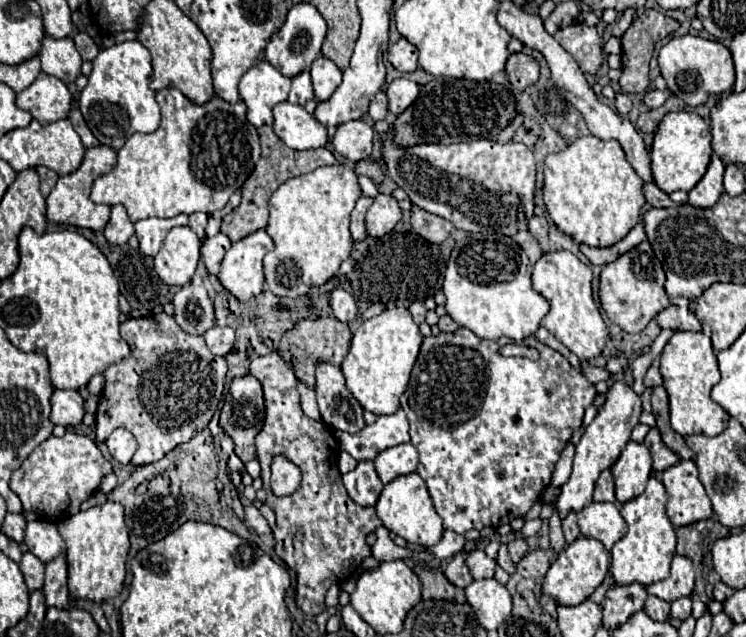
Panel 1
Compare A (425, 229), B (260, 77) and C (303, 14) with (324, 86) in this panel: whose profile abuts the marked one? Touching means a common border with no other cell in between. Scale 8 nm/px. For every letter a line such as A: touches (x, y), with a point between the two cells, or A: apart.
A: apart
B: apart
C: touches (314, 60)

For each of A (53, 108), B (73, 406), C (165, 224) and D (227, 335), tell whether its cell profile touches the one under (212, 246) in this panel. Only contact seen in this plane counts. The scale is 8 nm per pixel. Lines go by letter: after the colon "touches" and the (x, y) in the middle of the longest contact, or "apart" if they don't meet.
A: apart
B: apart
C: apart
D: apart

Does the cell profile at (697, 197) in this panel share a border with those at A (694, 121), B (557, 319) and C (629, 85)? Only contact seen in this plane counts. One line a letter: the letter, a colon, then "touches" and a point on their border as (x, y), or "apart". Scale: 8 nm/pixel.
A: touches (703, 173)
B: apart
C: apart

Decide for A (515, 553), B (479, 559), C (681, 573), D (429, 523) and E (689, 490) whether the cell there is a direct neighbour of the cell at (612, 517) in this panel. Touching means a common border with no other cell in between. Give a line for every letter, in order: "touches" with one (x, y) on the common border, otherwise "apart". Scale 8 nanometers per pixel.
A: apart
B: apart
C: apart
D: apart
E: apart

